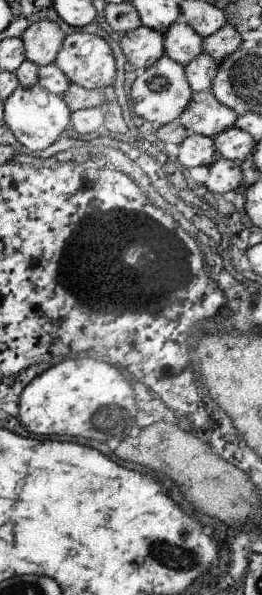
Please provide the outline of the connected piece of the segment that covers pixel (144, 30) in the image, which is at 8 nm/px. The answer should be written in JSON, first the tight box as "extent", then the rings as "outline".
{"extent":[118,25,165,71],"outline":[[[140,25],[120,36],[118,42],[120,48],[138,71],[152,66],[160,56],[165,54],[163,34],[147,26]]]}

